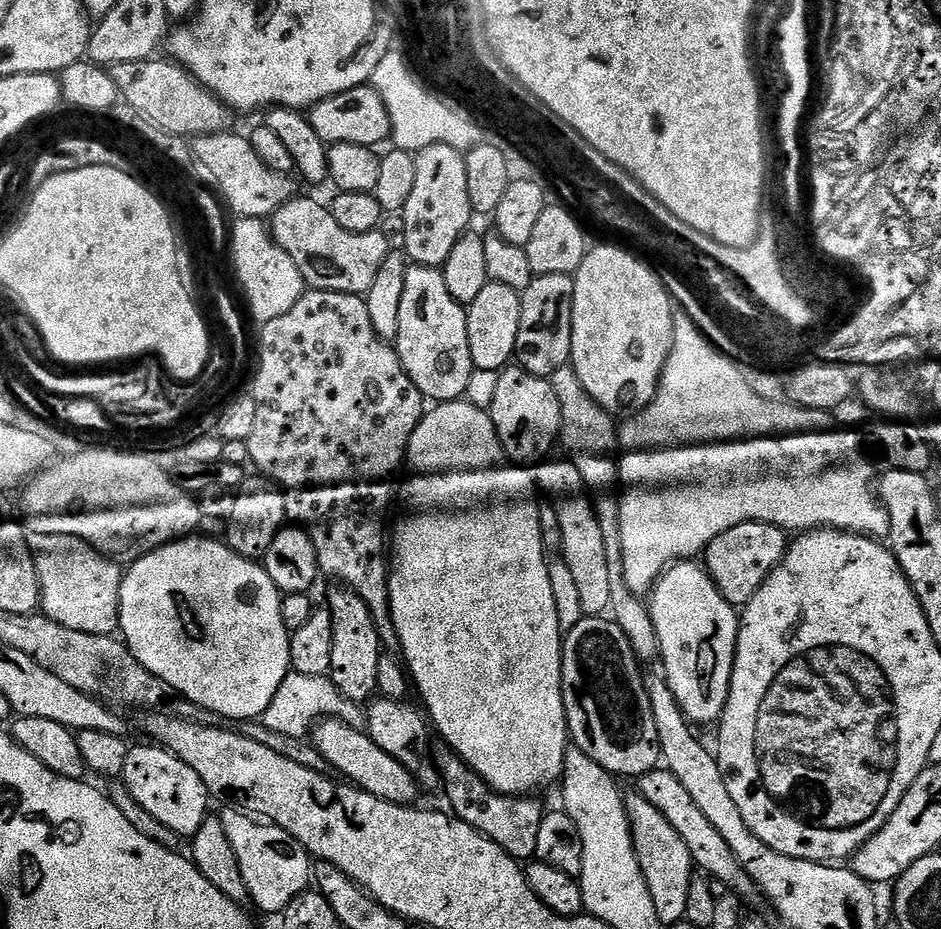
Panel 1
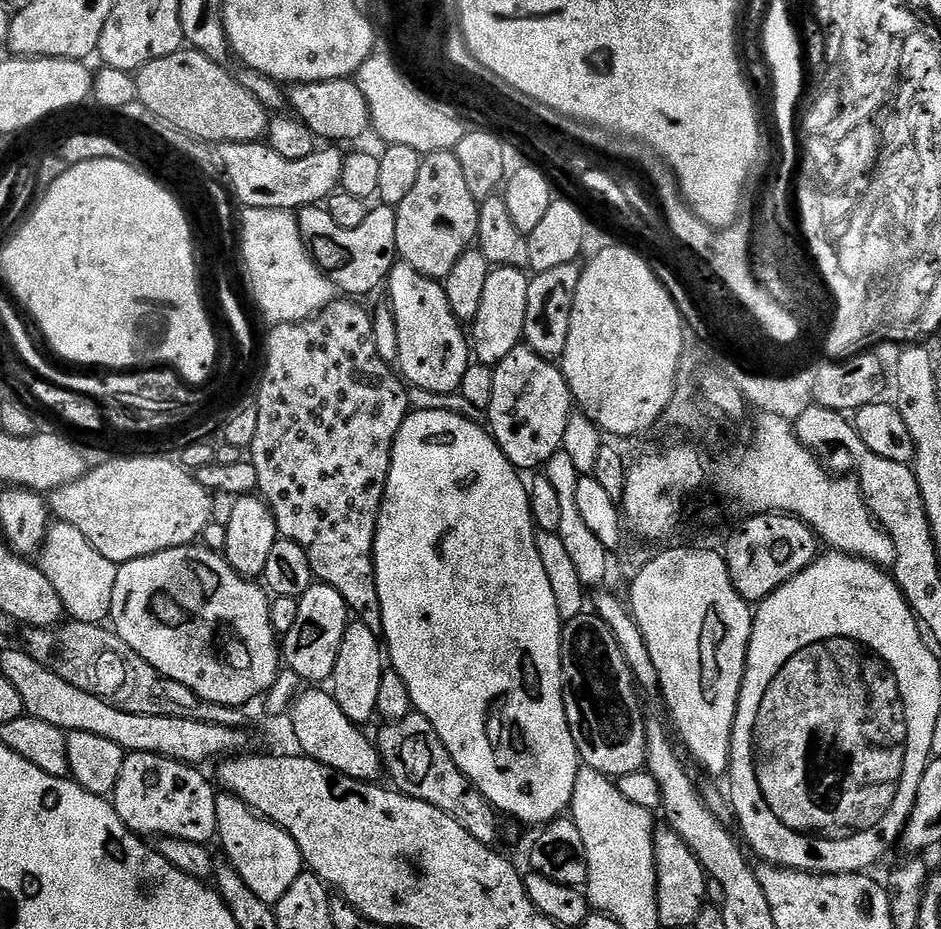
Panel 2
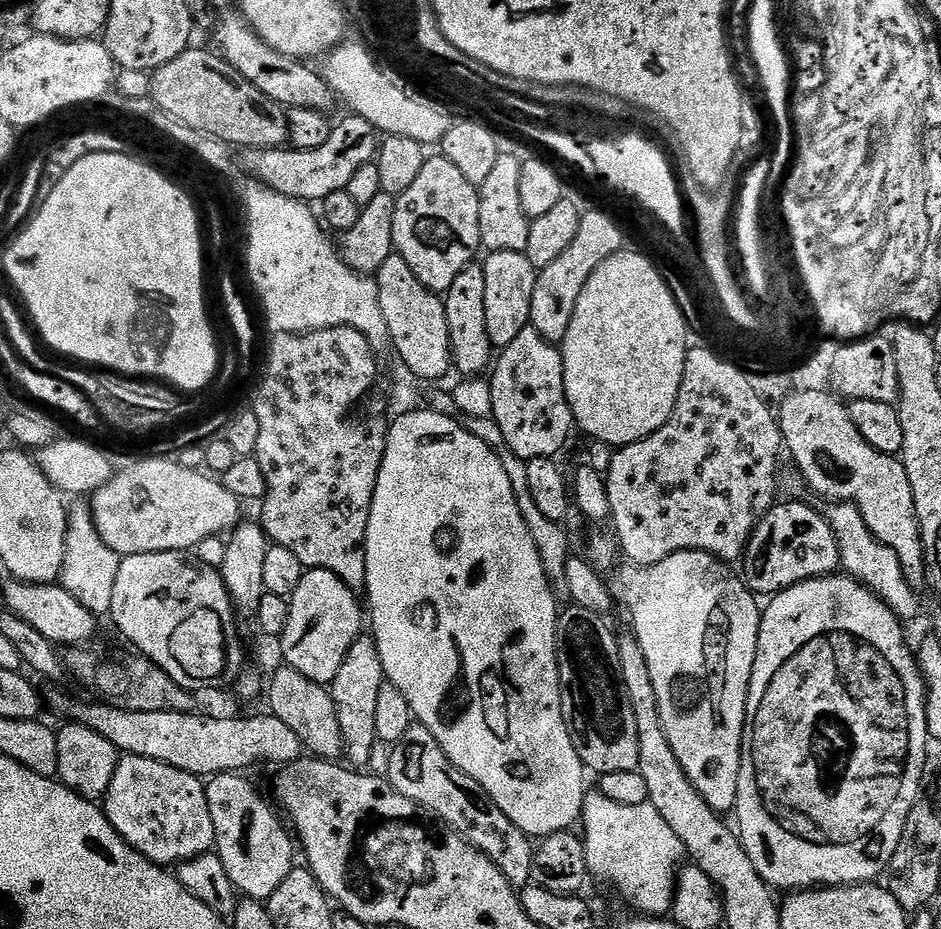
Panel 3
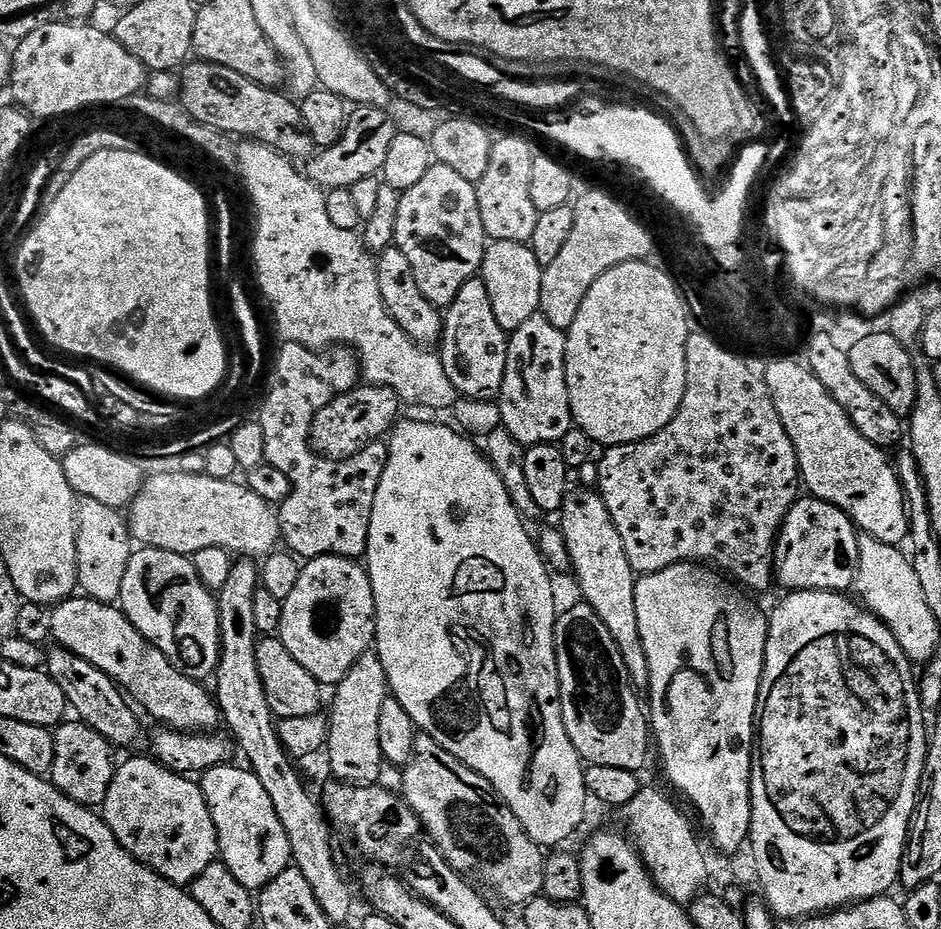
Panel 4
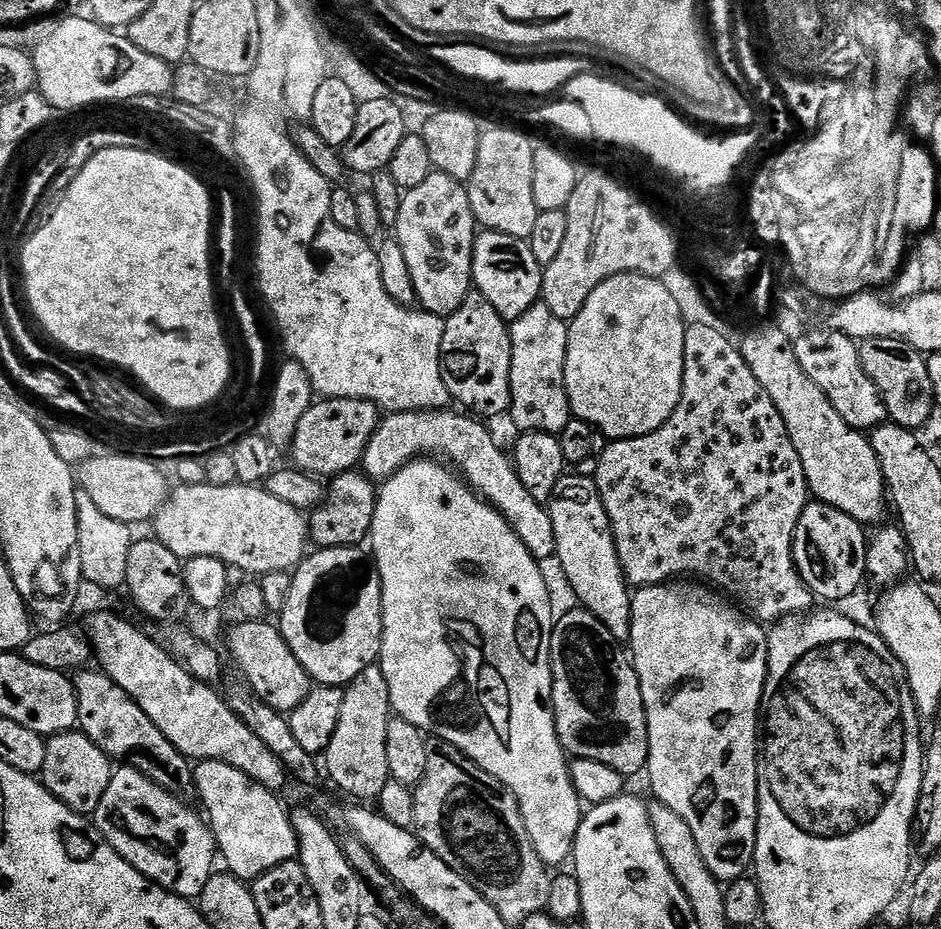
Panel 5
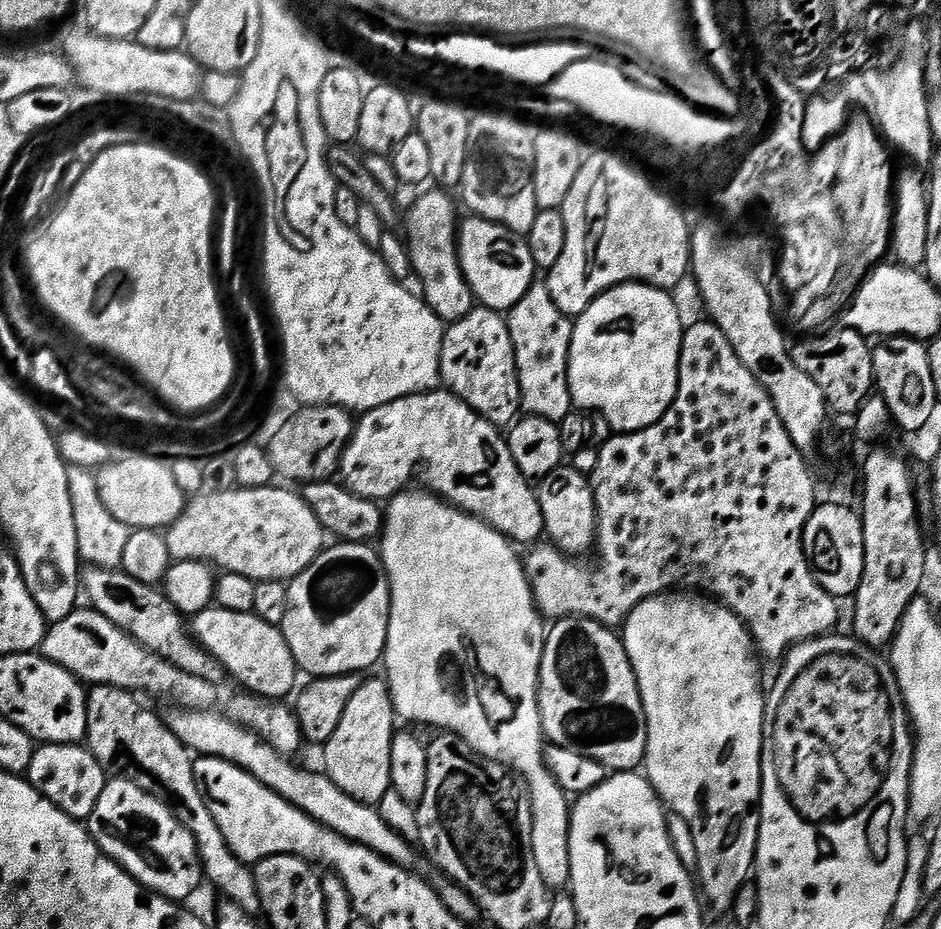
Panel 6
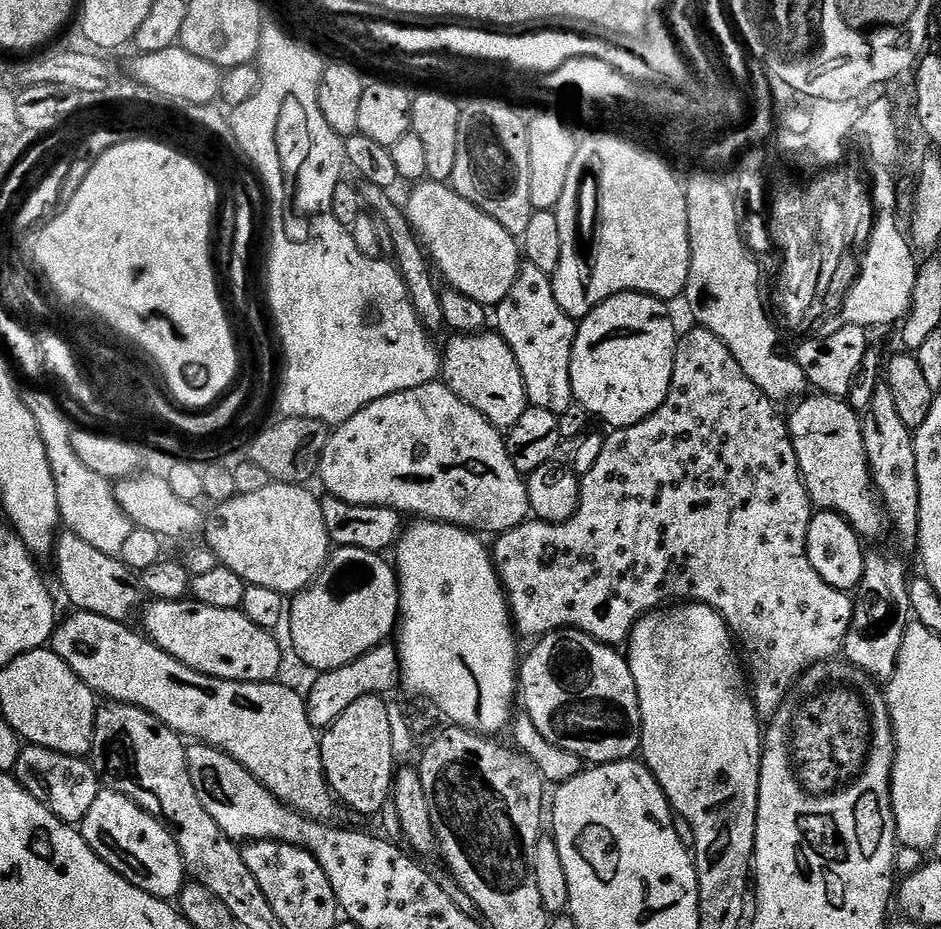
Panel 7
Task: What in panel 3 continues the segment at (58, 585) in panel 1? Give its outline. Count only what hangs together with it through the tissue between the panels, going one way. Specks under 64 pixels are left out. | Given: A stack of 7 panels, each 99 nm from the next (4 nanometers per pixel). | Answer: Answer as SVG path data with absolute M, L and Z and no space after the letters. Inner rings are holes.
M73 499L67 505L67 509L68 529L66 530L66 550L64 551L64 561L60 567L59 583L67 592L74 594L74 598L78 598L78 602L82 602L82 606L86 606L86 610L90 610L93 616L97 618L107 617L112 611L114 582L118 582L118 570L120 569L122 557L114 550L110 550L110 546L106 546L106 542L102 542L102 538L94 526L92 505L87 499Z

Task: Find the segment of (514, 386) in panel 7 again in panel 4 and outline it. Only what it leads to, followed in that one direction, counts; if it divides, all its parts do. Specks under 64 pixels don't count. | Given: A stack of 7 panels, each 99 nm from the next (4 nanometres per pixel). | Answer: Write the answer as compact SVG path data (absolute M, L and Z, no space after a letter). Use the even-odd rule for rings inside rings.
M481 278L468 280L466 286L458 290L458 296L454 298L454 302L448 304L442 319L444 330L440 333L438 341L438 355L446 370L446 378L454 382L457 393L464 398L488 398L499 393L506 370L509 333L504 332L494 318L494 309L490 304L490 295L487 294L486 282Z

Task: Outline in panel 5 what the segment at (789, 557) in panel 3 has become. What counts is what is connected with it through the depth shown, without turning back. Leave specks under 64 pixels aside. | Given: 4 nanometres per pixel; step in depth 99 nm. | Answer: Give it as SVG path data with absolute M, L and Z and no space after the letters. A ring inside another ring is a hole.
M810 502L804 507L792 543L792 557L800 577L819 599L821 596L824 600L844 600L854 595L866 580L870 540L867 535L864 537L864 532L865 525L834 506Z

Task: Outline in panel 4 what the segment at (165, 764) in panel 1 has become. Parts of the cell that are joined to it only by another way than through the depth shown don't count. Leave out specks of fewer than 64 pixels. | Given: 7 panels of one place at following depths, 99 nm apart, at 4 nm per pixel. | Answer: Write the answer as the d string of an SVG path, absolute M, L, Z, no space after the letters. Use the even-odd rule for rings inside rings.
M147 755L136 756L133 760L128 760L117 767L114 774L114 782L110 782L110 794L106 794L106 802L102 805L102 815L106 823L110 826L110 830L114 834L114 838L118 838L118 842L128 853L138 862L142 862L150 870L154 870L162 878L169 880L171 884L179 884L181 886L191 886L198 878L198 874L202 874L202 870L206 870L206 866L217 863L220 854L220 839L216 833L214 826L214 818L210 818L210 810L206 806L206 798L202 794L199 783L195 779L189 778L187 775L179 772L172 772L165 768L163 764L156 763L155 759L149 758Z

